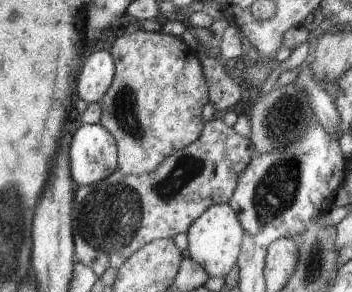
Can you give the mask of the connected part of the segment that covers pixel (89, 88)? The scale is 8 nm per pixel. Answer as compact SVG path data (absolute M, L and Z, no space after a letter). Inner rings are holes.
M94 48L83 56L76 74L74 93L87 103L98 102L111 84L114 60L107 50Z

